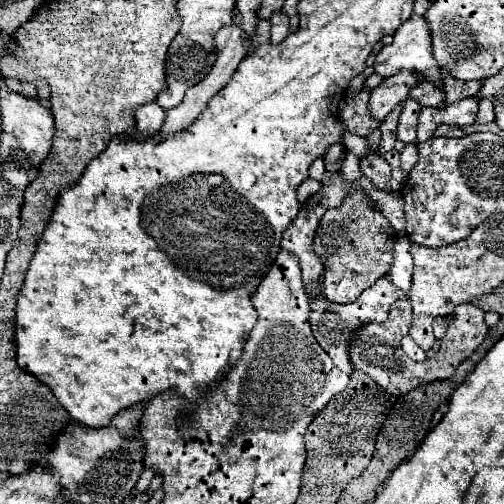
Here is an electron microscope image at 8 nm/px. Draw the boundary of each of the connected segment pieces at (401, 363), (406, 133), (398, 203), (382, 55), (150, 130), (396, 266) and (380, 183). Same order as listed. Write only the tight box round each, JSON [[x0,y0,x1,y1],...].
[[348,301,488,395],[398,99,420,143],[350,177,406,233],[374,15,444,87],[136,103,166,135],[390,237,412,293],[360,155,390,189]]

